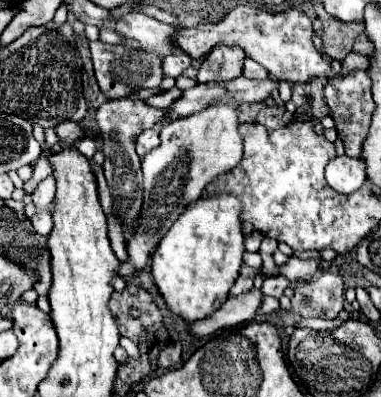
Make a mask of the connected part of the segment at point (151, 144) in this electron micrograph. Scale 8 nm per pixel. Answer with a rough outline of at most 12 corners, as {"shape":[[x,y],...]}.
{"shape":[[156,129],[142,131],[136,141],[136,153],[144,157],[160,145]]}

